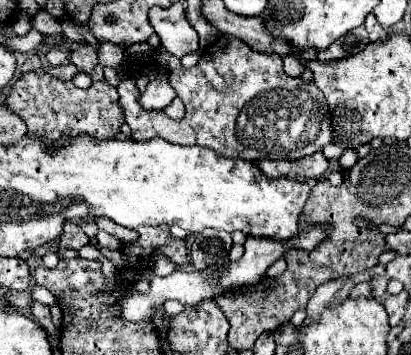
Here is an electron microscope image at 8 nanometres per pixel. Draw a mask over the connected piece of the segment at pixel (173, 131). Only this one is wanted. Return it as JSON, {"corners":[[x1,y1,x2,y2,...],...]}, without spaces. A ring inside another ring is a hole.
{"corners":[[219,36,213,46,209,46,201,60,193,68,181,68,169,75,169,83,182,99,186,112,183,120,169,120,165,112,145,112,137,104,137,86,135,82,123,80,117,86,119,104,125,110,125,122,131,126,133,140,151,140,161,136,163,140,179,146,203,146,211,148,217,154,227,158,259,160,259,158,281,158,281,160,299,160,321,150,331,142,331,116,327,114,327,104,323,92,315,88,313,82,303,82,301,78,291,78,283,72,283,58,279,54,261,54,251,50,243,40,235,36]]}

